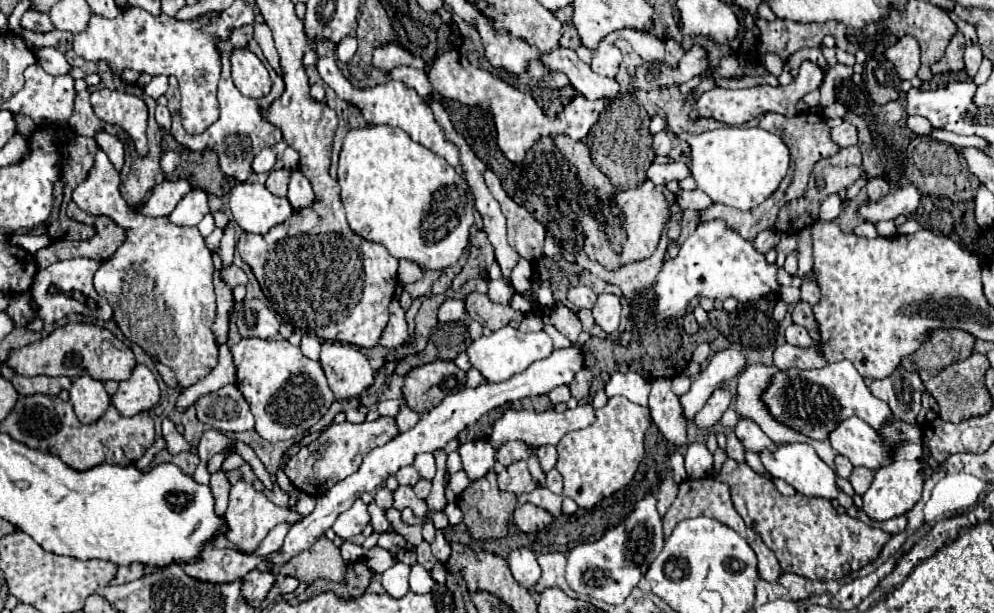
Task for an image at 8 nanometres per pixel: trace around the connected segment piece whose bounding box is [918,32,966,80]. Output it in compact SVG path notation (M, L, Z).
M958 32L956 38L950 40L944 58L942 58L938 64L930 66L930 68L920 68L920 70L918 70L918 76L920 76L922 80L930 80L934 74L940 74L940 72L958 72L958 70L962 70L962 68L964 68L964 60L962 60L964 48L966 48L964 36Z

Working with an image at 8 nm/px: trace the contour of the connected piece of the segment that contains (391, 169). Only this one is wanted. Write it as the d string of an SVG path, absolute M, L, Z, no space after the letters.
M364 126L364 128L358 128L358 130L350 130L344 138L344 146L342 146L342 152L340 152L340 164L338 164L338 184L342 188L342 204L344 204L344 210L346 210L346 216L348 216L348 224L350 228L370 240L370 242L378 242L378 244L384 244L388 248L388 252L394 256L394 258L406 258L414 264L418 264L422 270L444 270L448 266L454 266L458 262L458 258L462 256L464 248L468 246L468 236L470 236L470 226L474 224L474 196L466 184L466 180L462 180L454 170L452 166L448 166L448 162L434 154L432 150L424 148L422 144L414 142L404 130L400 128L392 128L392 126Z

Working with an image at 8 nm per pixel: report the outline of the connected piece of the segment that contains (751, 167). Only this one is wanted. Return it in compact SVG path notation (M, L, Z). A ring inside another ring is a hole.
M726 126L700 136L684 134L684 140L692 148L690 170L698 188L714 202L728 204L738 210L752 210L762 204L762 200L766 200L780 186L790 166L788 146L782 138L762 128Z

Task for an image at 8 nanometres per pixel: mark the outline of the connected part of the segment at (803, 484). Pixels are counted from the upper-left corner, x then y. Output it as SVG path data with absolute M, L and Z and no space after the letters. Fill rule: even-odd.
M784 444L778 446L776 452L764 452L760 454L760 460L764 468L774 476L786 480L790 486L796 488L796 492L808 496L808 498L824 498L824 500L834 500L838 496L838 486L836 486L836 474L834 470L820 460L816 450L808 444Z

